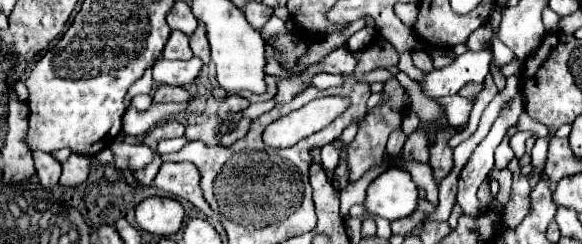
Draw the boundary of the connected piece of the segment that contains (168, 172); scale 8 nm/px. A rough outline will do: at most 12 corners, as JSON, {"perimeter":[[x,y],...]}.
{"perimeter":[[164,163],[154,187],[190,201],[210,217],[192,163]]}

